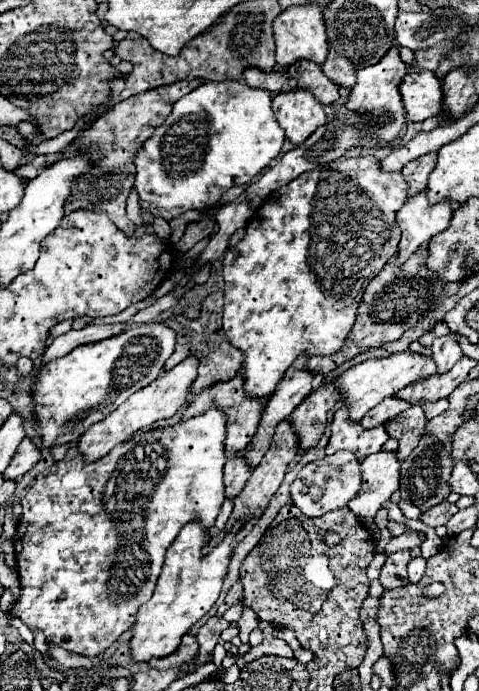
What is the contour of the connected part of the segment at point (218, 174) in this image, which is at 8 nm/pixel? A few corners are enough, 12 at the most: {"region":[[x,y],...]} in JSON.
{"region":[[203,83],[137,151],[141,211],[217,207],[279,155],[271,95]]}

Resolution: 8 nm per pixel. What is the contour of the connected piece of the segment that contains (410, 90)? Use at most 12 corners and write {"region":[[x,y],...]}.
{"region":[[409,73],[399,93],[409,121],[441,113],[441,81]]}

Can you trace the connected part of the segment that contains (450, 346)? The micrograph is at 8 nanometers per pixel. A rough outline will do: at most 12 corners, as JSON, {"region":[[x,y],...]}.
{"region":[[455,335],[433,341],[431,359],[437,375],[447,373],[459,359],[461,347]]}

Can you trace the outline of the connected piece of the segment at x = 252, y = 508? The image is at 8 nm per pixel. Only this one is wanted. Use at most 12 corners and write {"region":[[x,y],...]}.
{"region":[[287,421],[277,425],[261,463],[253,469],[225,529],[261,517],[297,457]]}

